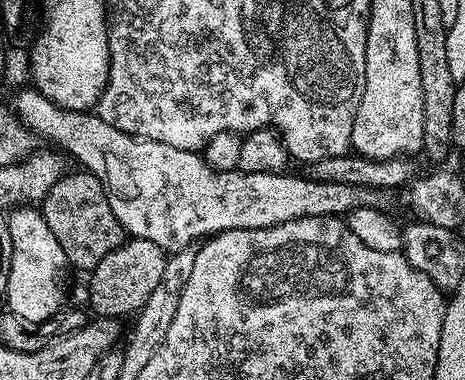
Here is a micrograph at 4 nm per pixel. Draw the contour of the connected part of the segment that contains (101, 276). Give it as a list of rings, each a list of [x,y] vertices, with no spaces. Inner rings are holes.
[[[128,237],[105,260],[101,260],[90,271],[91,287],[87,294],[91,297],[91,306],[96,310],[98,317],[103,320],[123,320],[123,317],[134,316],[149,300],[153,293],[153,288],[157,288],[157,283],[161,280],[161,275],[165,272],[168,251],[162,250],[153,240],[144,238]]]

